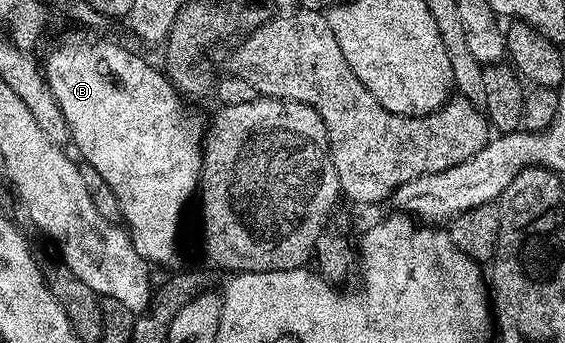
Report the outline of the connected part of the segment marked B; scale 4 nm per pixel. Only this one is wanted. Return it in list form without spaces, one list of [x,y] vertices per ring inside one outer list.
[[[79,39],[76,43],[63,43],[48,53],[47,63],[45,59],[47,84],[61,113],[65,113],[65,121],[71,130],[70,142],[75,143],[76,149],[79,150],[78,158],[83,163],[93,165],[93,169],[97,169],[97,173],[101,173],[103,180],[111,186],[113,193],[117,193],[117,201],[121,201],[122,222],[131,236],[131,244],[135,246],[139,256],[151,265],[171,263],[179,255],[179,230],[183,227],[183,210],[186,209],[190,199],[192,202],[193,196],[199,190],[199,174],[203,168],[203,140],[205,138],[205,119],[203,123],[202,117],[197,112],[190,111],[183,105],[184,98],[175,90],[175,86],[171,84],[166,74],[158,66],[156,67],[150,67],[141,56],[134,55],[129,48],[122,47],[119,43],[90,43],[87,39]]]

